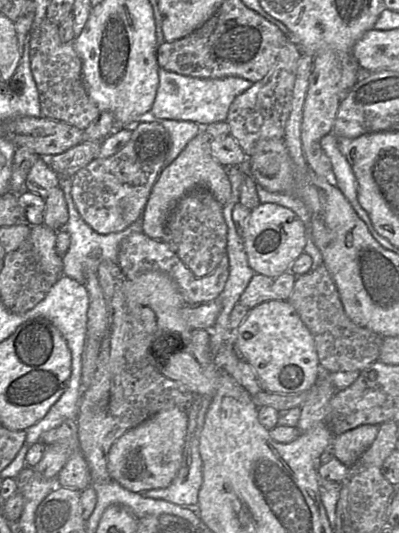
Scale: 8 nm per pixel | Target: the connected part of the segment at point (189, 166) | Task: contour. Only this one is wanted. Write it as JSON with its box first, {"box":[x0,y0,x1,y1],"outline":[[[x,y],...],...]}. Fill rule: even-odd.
{"box":[141,128,231,240],"outline":[[[201,128],[182,152],[158,175],[141,216],[142,230],[154,240],[163,240],[168,219],[180,199],[193,189],[204,189],[224,206],[231,197],[231,183],[223,165],[210,153],[211,137]]]}

